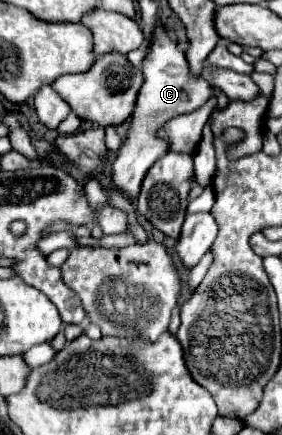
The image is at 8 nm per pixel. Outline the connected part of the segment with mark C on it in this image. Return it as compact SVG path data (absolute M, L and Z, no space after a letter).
M160 25L160 31L156 31L152 39L148 41L146 57L142 61L142 75L144 75L144 83L138 93L138 101L136 101L134 115L130 119L130 127L124 135L124 143L118 151L118 157L112 163L112 179L116 187L120 187L128 197L136 197L148 169L162 155L170 151L168 141L158 137L158 131L166 125L166 121L198 109L210 97L216 97L221 109L226 108L229 104L228 97L222 91L214 91L209 83L206 83L206 79L190 73L186 53L178 47L178 39L170 37L170 33L162 25Z

